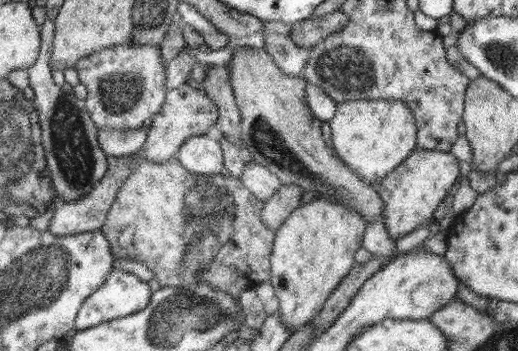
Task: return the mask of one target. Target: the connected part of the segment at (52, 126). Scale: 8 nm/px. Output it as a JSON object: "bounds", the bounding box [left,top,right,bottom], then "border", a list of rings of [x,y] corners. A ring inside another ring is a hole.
{"bounds":[27,19,107,203],"border":[[[47,19],[41,28],[42,43],[40,43],[40,53],[38,59],[32,67],[27,69],[29,75],[29,85],[34,90],[33,105],[38,112],[38,119],[41,127],[41,142],[45,151],[46,166],[48,166],[48,176],[52,178],[52,186],[57,193],[60,203],[73,202],[77,199],[86,197],[94,188],[96,183],[104,177],[107,169],[107,156],[104,150],[98,144],[98,128],[92,121],[84,100],[78,99],[74,93],[65,92],[60,85],[57,85],[52,79],[52,73],[49,65],[51,52],[53,50],[55,21]]]}

